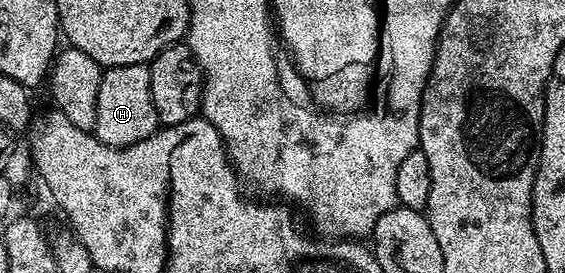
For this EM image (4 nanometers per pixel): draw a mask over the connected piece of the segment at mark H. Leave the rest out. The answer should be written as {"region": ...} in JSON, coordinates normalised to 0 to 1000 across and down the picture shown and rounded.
{"region":[[[195,238],[181,264],[181,304],[173,319],[173,407],[161,484],[172,509],[204,546],[221,546],[237,524],[251,524],[276,484],[283,440],[273,407],[273,363],[265,348],[265,260],[262,238]]]}

